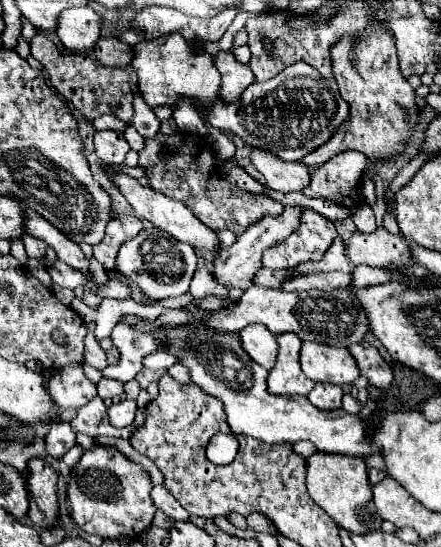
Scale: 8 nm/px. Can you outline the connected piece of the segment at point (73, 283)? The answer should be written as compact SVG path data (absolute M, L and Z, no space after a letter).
M55 260L51 268L47 268L47 272L51 274L53 282L61 288L69 288L69 290L75 290L77 286L81 284L87 284L89 280L85 278L85 274L81 274L79 270L73 270L69 264L61 262L61 260Z

